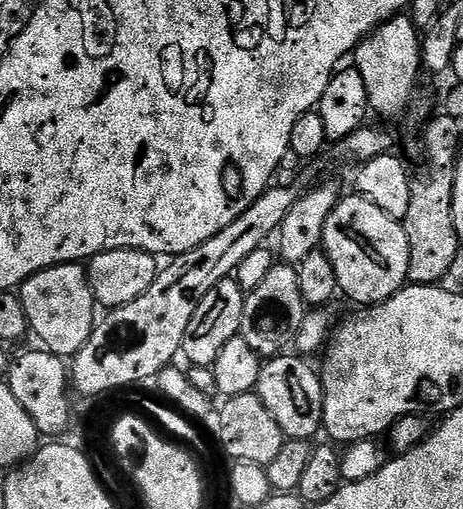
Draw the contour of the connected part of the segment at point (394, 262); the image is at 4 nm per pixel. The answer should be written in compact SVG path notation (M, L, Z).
M343 196L324 223L321 248L336 271L338 288L358 307L380 305L399 293L408 281L408 235L401 221L392 219L366 197Z

